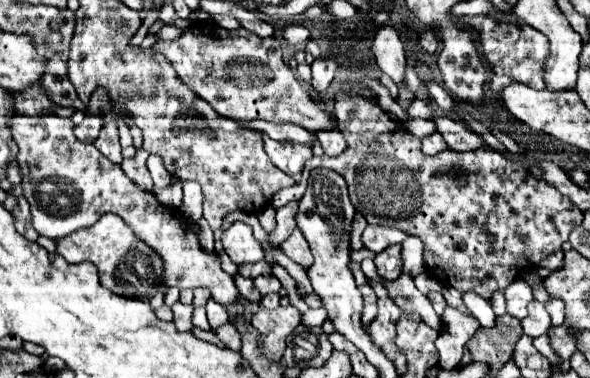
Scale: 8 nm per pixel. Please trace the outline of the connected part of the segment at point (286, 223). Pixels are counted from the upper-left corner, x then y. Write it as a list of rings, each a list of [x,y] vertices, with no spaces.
[[[289,202],[287,206],[283,206],[283,208],[277,210],[277,228],[275,228],[273,234],[269,234],[271,244],[279,246],[283,240],[289,238],[289,234],[291,234],[293,228],[295,228],[297,210],[299,210],[299,202]]]

